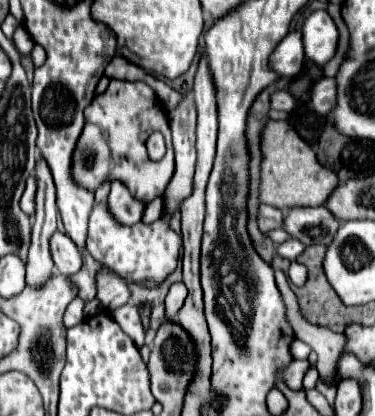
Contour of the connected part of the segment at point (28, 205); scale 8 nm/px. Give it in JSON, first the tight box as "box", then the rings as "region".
{"box":[21,176,37,216],"region":[[[31,176],[29,180],[27,180],[27,188],[25,188],[25,192],[23,192],[23,196],[21,196],[21,208],[23,208],[23,212],[27,214],[27,216],[33,216],[35,212],[35,190],[37,190],[37,184],[35,184],[35,178]]]}

